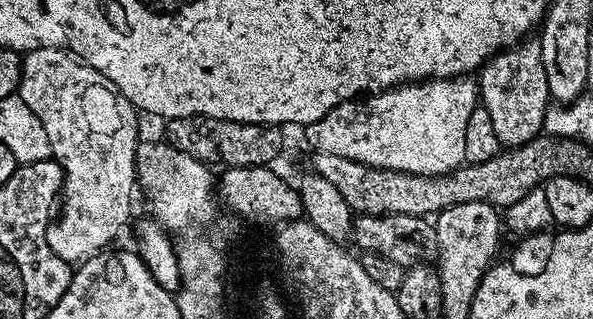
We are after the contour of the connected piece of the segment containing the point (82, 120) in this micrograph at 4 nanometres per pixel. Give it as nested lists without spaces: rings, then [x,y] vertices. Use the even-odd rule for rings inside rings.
[[[39,48],[38,50],[27,53],[27,55],[23,57],[20,66],[18,95],[22,102],[26,102],[26,106],[30,106],[30,110],[34,110],[34,118],[38,118],[38,122],[42,122],[42,130],[46,130],[46,138],[50,138],[52,156],[58,161],[64,171],[64,187],[62,189],[64,213],[62,213],[61,216],[59,213],[59,215],[49,223],[46,242],[50,246],[50,250],[54,250],[54,254],[58,254],[58,258],[62,258],[66,263],[73,266],[79,265],[81,262],[89,260],[92,256],[105,251],[105,249],[111,245],[108,243],[123,230],[124,223],[127,222],[128,215],[132,212],[132,192],[134,196],[138,188],[136,182],[136,146],[138,143],[138,135],[136,136],[137,109],[133,108],[129,100],[120,95],[120,93],[109,84],[107,78],[102,74],[98,74],[98,70],[94,70],[91,64],[77,60],[71,52],[62,48]]]

